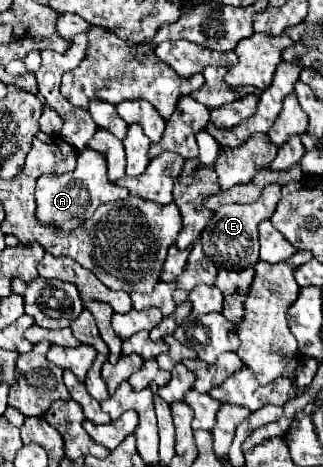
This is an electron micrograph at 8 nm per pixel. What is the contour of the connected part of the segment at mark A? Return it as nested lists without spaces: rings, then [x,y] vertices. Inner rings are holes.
[[[86,148],[78,154],[76,170],[64,176],[56,174],[44,174],[36,182],[36,216],[42,224],[52,224],[64,230],[74,230],[82,222],[78,218],[88,218],[94,214],[94,210],[104,202],[116,202],[124,200],[128,196],[126,188],[120,188],[118,184],[112,184],[106,176],[106,162],[102,154]]]

